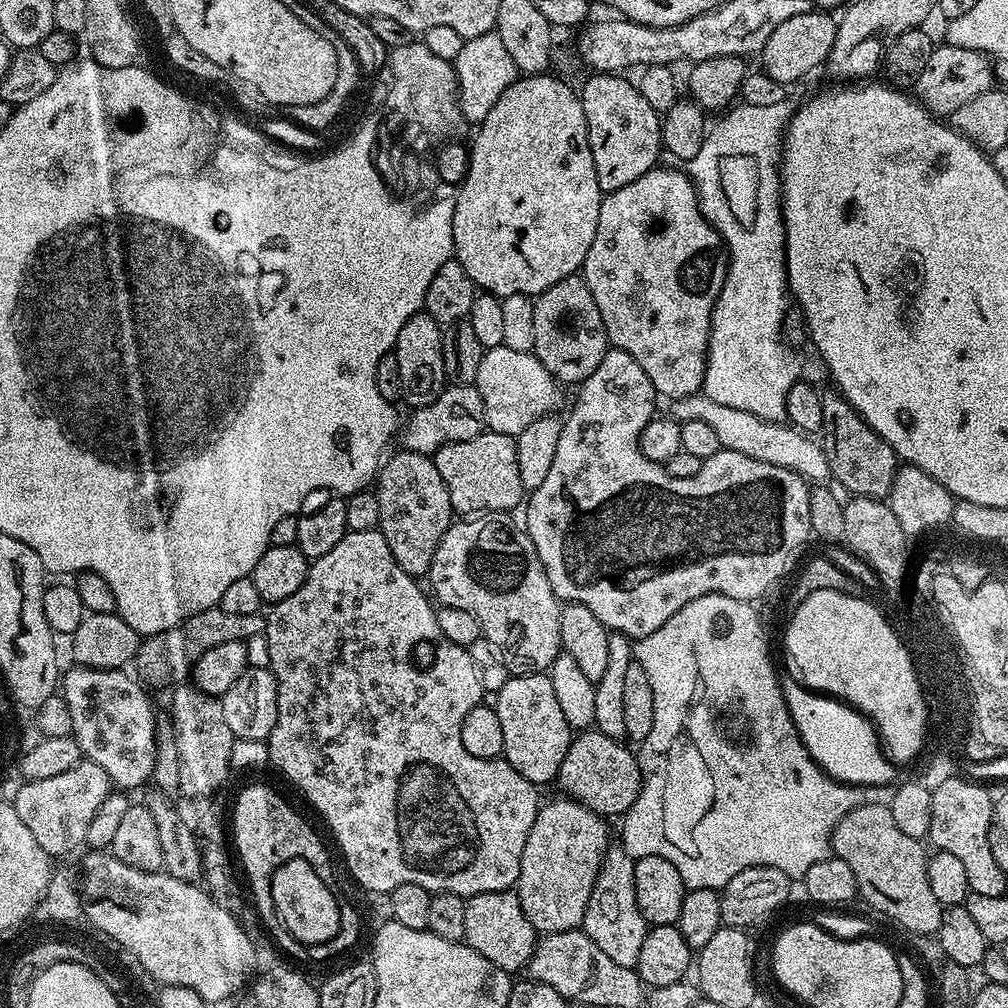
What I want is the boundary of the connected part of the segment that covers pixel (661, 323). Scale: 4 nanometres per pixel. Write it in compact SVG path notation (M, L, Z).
M652 168L638 182L630 182L630 186L622 186L622 190L607 193L601 199L598 210L598 230L594 230L594 242L590 242L590 254L586 254L582 275L590 294L594 294L594 303L598 306L598 314L602 314L602 327L608 335L611 347L622 350L646 370L646 378L656 387L661 397L668 396L669 401L681 400L687 396L697 395L704 387L704 367L708 361L708 335L712 325L712 311L716 305L718 294L724 285L728 273L728 250L716 227L700 212L700 198L696 194L696 186L689 178L687 171L676 168Z

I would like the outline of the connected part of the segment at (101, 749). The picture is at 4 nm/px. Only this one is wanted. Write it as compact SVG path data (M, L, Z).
M72 666L72 669L62 676L62 695L68 703L73 722L71 736L78 742L81 753L92 763L102 766L109 780L120 790L140 788L144 783L147 785L151 781L152 771L156 765L157 713L152 712L152 704L147 696L149 693L142 687L141 681L131 675L128 677L128 674L127 671L115 668Z

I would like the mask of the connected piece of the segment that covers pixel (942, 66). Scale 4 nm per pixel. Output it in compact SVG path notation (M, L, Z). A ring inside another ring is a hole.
M943 43L933 47L925 69L916 80L914 92L917 92L917 99L931 114L946 118L972 98L989 91L993 84L993 64L986 55Z

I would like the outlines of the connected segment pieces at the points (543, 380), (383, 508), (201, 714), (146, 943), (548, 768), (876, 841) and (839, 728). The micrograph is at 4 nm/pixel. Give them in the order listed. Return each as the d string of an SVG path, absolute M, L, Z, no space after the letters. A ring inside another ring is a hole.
M504 344L485 351L474 387L482 394L484 423L491 431L518 437L530 422L555 413L560 404L561 385L542 366L542 362L532 352L510 350Z
M393 451L383 461L378 473L378 530L386 538L390 554L394 554L394 562L398 562L406 574L424 578L434 562L434 550L438 550L438 542L442 542L446 530L454 523L454 513L448 487L446 482L442 482L442 474L438 474L435 459L417 452L399 451Z
M185 682L171 689L172 709L170 715L174 734L178 742L178 774L180 775L180 791L188 796L208 796L211 792L216 792L224 784L224 779L230 773L232 763L232 743L234 737L230 726L226 726L226 717L222 715L222 706L219 699L202 690L198 690L195 684Z
M92 850L87 854L78 879L83 919L88 919L98 931L105 932L114 943L121 944L124 952L157 980L157 985L189 988L212 1005L219 1000L228 1000L232 995L235 997L249 983L252 967L256 964L256 948L248 937L249 929L218 906L199 883L179 880L163 870L147 872L126 866L126 862L108 850Z
M538 672L509 675L505 685L495 693L494 707L502 726L503 759L514 766L526 782L537 786L551 780L553 783L559 777L562 758L566 758L566 750L574 739L574 729L562 715L548 675Z
M859 804L836 823L832 831L832 852L854 870L859 899L901 924L913 937L932 936L940 928L945 905L934 898L928 877L929 857L924 856L923 843L905 831L898 830L889 805Z
M789 676L779 677L780 687L784 689L784 700L788 703L792 721L800 731L808 753L815 758L816 763L829 776L845 784L873 786L890 783L898 768L888 759L872 721L855 708L827 695L817 694Z

